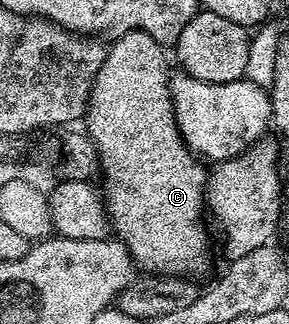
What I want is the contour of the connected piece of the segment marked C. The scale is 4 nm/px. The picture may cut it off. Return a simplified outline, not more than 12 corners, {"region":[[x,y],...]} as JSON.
{"region":[[110,43],[85,134],[136,267],[211,262],[209,170],[179,132],[165,47]]}

